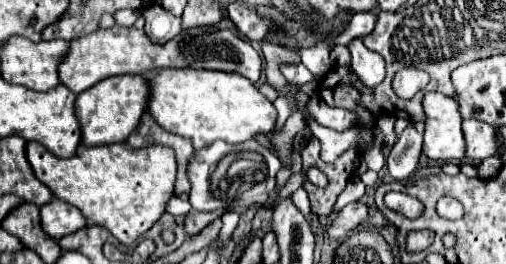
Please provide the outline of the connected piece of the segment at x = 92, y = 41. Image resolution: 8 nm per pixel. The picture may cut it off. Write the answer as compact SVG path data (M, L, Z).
M113 25L111 29L99 29L91 35L71 41L69 53L65 61L61 61L59 65L59 77L61 77L61 83L67 85L73 93L83 93L85 89L93 87L95 83L107 77L127 75L127 73L143 75L151 69L169 69L169 67L239 73L255 83L261 75L261 57L247 39L243 39L239 33L233 33L231 29L215 29L199 35L191 35L189 31L183 31L175 35L171 41L159 45L159 43L153 43L143 29Z

